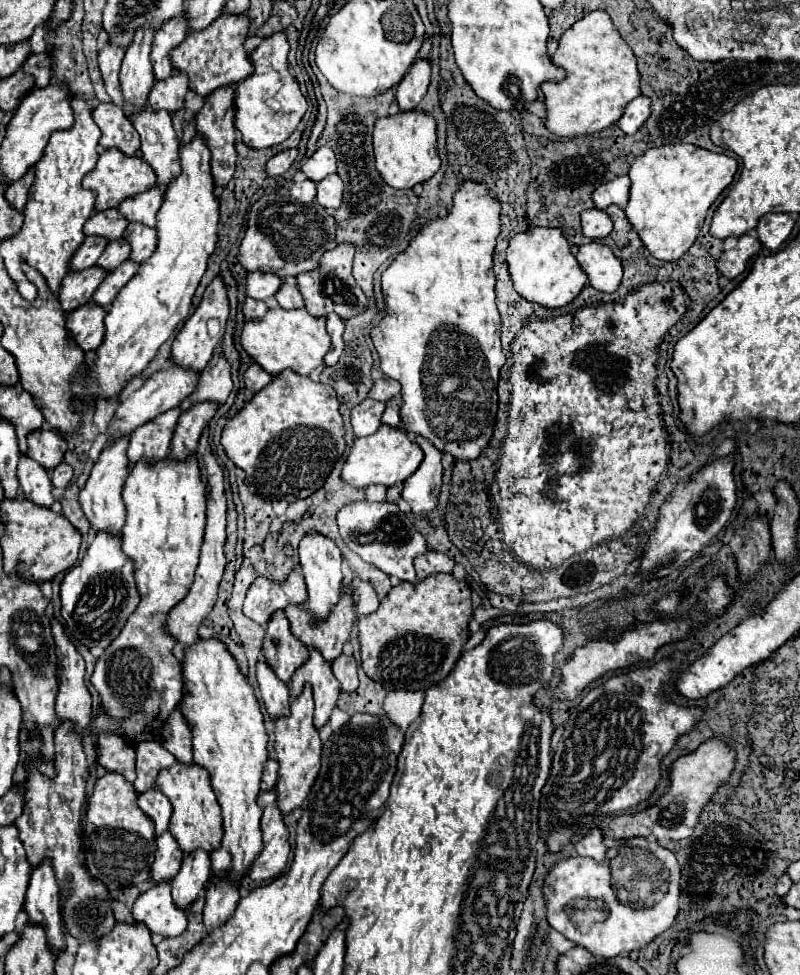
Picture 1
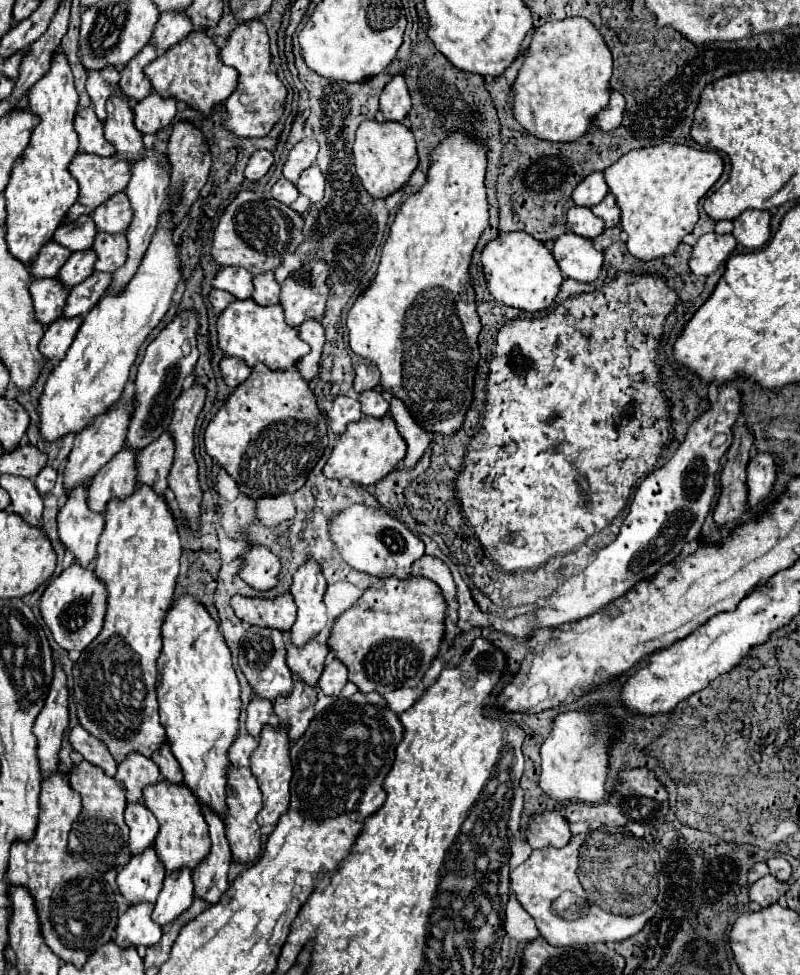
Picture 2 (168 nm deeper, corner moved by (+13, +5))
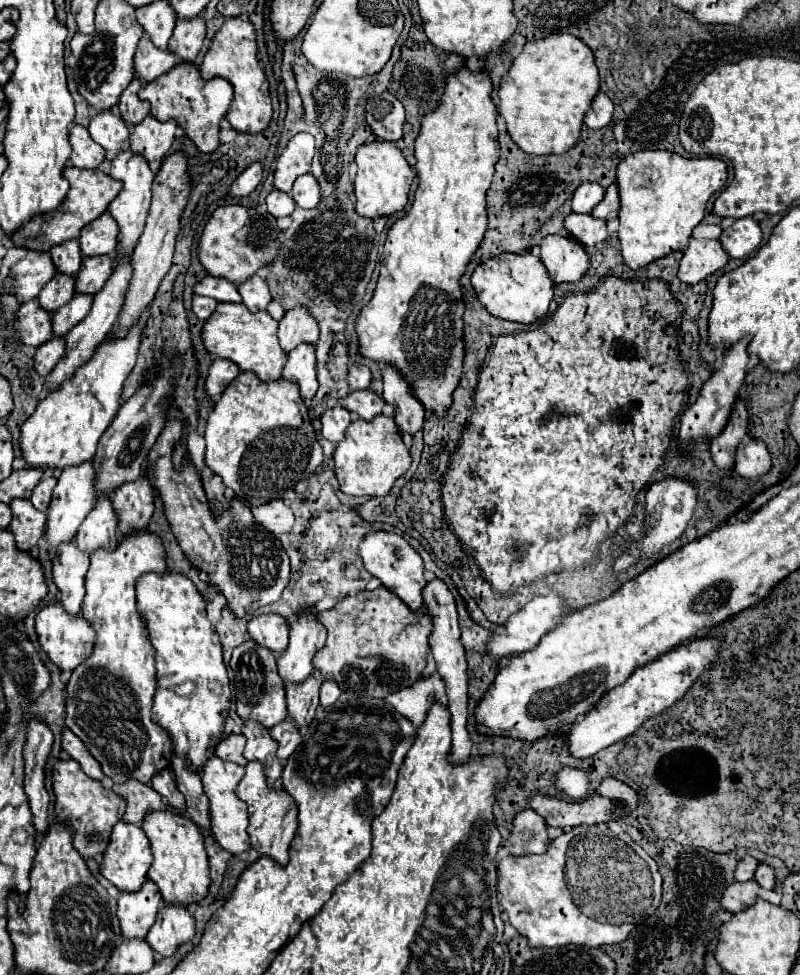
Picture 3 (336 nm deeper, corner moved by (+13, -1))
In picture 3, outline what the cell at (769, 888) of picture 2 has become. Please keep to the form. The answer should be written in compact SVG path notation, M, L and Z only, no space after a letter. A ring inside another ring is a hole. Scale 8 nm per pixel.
M754 879L746 881L746 883L732 883L732 885L726 887L720 903L722 903L724 909L738 913L744 907L750 907L760 897L760 889L762 887Z

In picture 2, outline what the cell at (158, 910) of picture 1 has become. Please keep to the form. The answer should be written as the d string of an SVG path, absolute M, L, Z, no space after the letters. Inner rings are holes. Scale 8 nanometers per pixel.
M136 905L134 909L126 909L116 927L116 945L122 949L128 949L130 945L134 949L138 947L152 947L160 941L162 929L154 925L150 913L154 905Z

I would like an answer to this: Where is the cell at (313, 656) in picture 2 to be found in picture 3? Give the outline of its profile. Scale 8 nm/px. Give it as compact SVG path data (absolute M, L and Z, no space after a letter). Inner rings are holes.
M310 675L306 683L286 683L286 703L288 715L298 727L308 725L314 719L318 707L318 691L322 681L316 675Z

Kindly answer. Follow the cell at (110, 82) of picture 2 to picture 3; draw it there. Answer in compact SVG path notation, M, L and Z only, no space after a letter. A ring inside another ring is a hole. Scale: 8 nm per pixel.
M112 107L110 111L98 111L94 113L88 131L96 143L100 143L106 149L106 159L114 159L114 155L128 147L130 129L126 121L118 115L118 109Z

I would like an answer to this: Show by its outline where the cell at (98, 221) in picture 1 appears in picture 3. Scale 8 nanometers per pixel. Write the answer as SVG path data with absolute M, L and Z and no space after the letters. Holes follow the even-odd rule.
M70 239L66 243L54 245L50 249L50 257L52 257L52 261L54 261L54 265L60 273L76 275L80 263L82 263L82 253L80 253L80 247L78 247L78 239Z

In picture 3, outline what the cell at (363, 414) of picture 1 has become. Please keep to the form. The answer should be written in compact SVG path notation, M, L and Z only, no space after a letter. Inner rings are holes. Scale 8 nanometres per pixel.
M336 405L328 411L324 411L320 419L322 419L322 435L332 443L342 441L348 425L352 423L350 411L346 411L342 405Z

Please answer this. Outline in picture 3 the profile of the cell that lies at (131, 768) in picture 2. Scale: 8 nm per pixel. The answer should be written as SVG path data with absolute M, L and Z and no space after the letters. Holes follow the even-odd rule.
M130 779L126 783L116 783L112 789L114 789L114 793L122 795L128 801L128 807L124 813L126 823L142 823L146 813L166 809L158 791L154 791L154 787L150 787L146 783L138 783L138 779Z

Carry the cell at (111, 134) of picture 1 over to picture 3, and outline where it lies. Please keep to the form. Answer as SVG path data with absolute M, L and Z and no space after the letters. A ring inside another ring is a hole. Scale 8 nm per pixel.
M72 125L70 127L70 143L72 143L70 163L74 167L96 169L106 161L106 155L104 155L106 151L102 151L102 147L98 147L98 143L94 143L90 139L90 133L86 131L86 127Z

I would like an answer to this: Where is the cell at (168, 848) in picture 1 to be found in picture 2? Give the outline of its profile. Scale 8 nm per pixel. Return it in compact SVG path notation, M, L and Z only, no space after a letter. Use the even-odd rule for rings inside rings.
M154 847L138 857L132 857L116 877L124 903L128 907L138 903L156 903L164 875L166 869L162 869L162 861L156 859Z

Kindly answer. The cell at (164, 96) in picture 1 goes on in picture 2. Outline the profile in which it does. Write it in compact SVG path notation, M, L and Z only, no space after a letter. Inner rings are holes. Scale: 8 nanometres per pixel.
M150 93L150 97L142 99L142 103L138 103L134 107L134 127L142 135L158 133L160 129L164 129L172 123L174 115L176 115L174 99L162 101L162 97L158 97L156 93Z

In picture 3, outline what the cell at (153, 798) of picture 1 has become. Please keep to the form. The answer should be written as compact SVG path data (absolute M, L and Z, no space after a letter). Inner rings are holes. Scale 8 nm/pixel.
M116 823L108 851L104 853L102 875L120 891L136 891L150 867L150 843L140 825Z

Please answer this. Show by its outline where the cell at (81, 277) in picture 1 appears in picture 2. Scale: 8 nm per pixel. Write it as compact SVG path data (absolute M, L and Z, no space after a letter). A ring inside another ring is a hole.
M34 279L30 285L30 295L34 303L34 317L38 323L50 325L58 317L62 317L68 289L62 289L62 285L58 285L54 279L46 281Z

